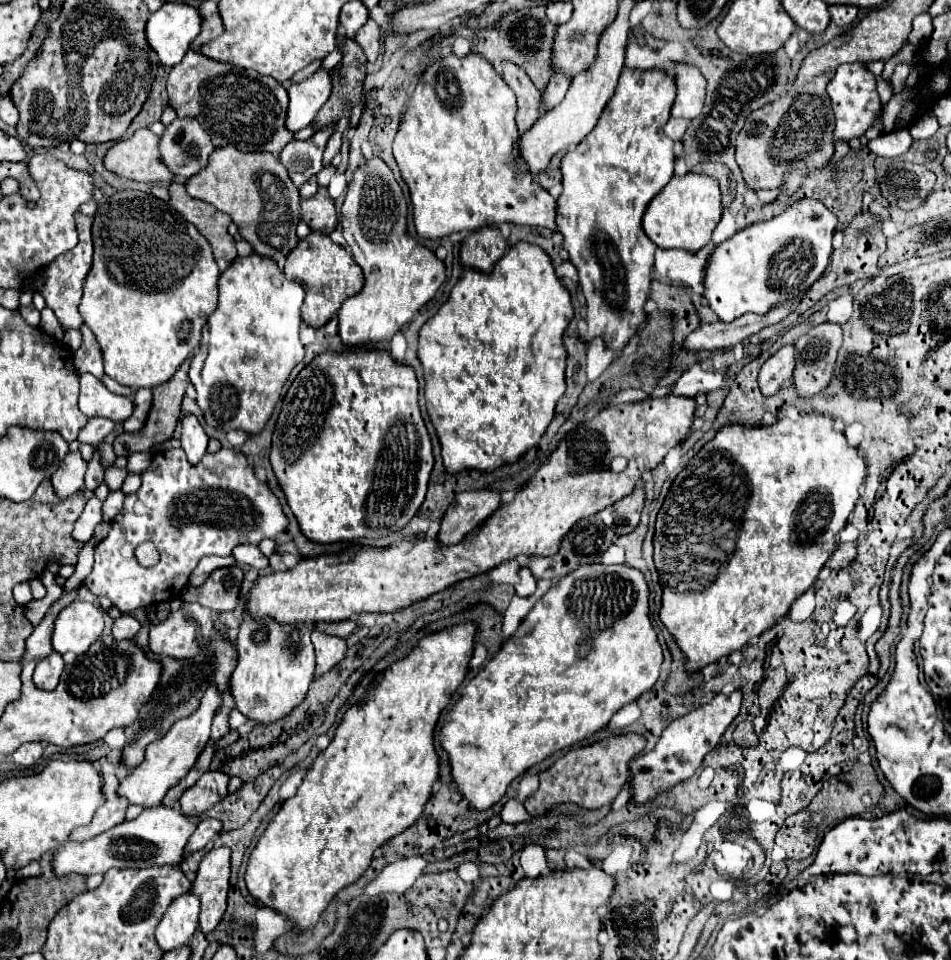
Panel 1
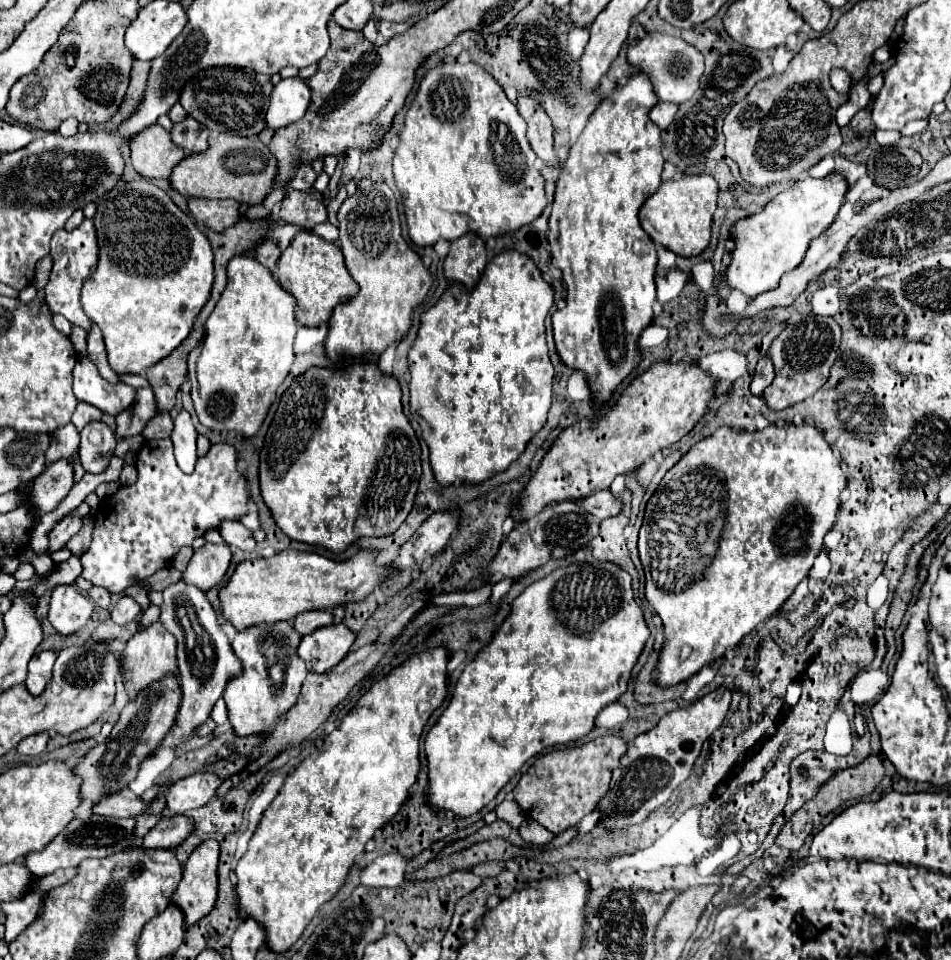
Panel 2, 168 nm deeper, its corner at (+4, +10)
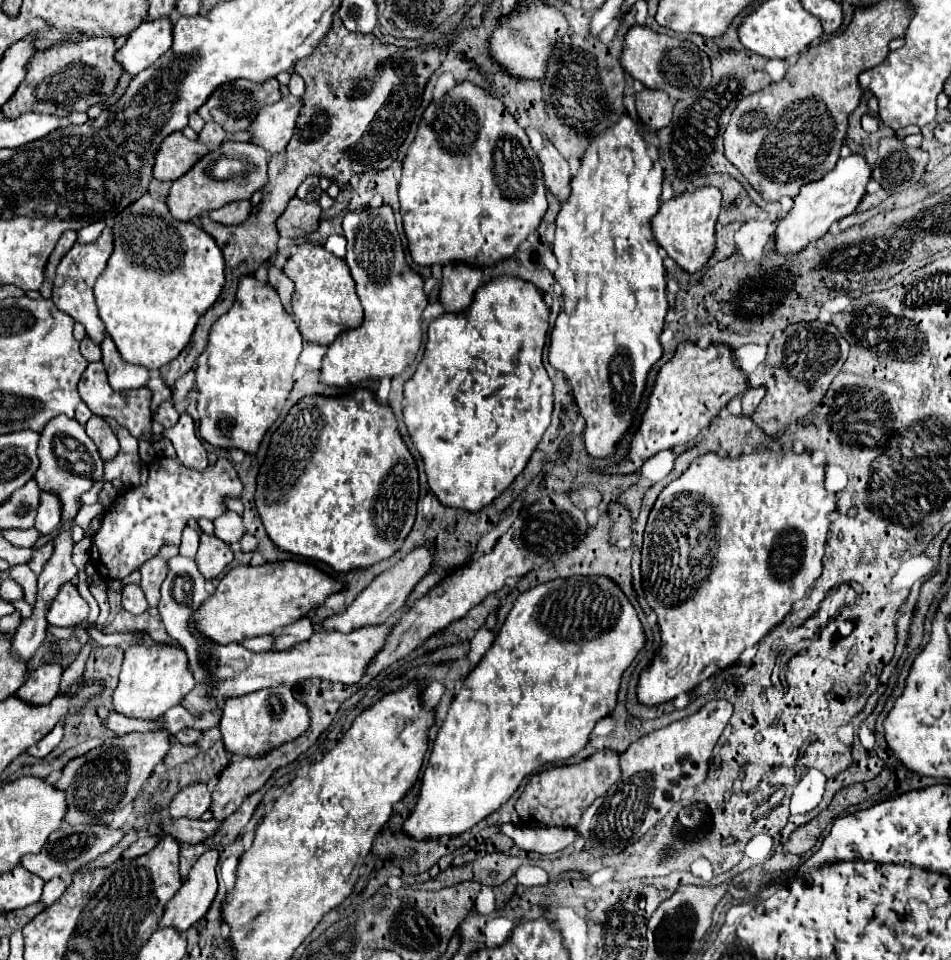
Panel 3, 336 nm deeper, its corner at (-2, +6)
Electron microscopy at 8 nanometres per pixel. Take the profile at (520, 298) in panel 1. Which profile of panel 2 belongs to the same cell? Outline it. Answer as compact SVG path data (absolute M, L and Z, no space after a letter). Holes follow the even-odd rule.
M504 251L504 253L496 255L488 263L488 267L484 269L478 285L472 291L454 289L450 285L448 291L440 297L440 301L432 309L422 313L418 337L416 337L416 341L414 341L414 345L412 345L410 353L408 353L410 409L428 423L428 427L422 429L422 439L426 441L426 445L430 449L432 473L434 473L434 479L440 485L452 485L458 479L466 481L466 483L472 483L472 485L478 485L478 483L490 479L492 475L496 475L500 471L506 471L508 465L512 461L516 461L524 453L528 441L544 427L546 413L548 413L550 401L552 401L552 377L554 377L554 369L552 369L552 363L550 363L550 357L548 357L548 347L546 347L544 321L546 321L548 311L550 311L552 305L554 305L554 289L542 279L542 273L538 271L536 263L528 255L522 255L518 251Z

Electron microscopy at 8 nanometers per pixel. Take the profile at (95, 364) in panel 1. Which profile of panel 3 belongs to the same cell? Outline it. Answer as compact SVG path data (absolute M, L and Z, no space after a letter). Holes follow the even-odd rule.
M108 335L100 343L100 349L102 349L102 363L106 367L108 383L112 383L112 389L140 389L146 385L150 377L148 371L140 365L126 363Z

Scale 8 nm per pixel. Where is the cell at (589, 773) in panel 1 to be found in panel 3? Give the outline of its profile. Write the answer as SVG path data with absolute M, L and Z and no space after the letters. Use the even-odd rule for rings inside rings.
M602 749L588 759L572 765L548 767L536 775L532 775L516 801L516 811L520 815L522 825L526 827L576 827L584 811L592 805L592 801L604 795L610 785L614 785L620 777L620 753L614 749Z

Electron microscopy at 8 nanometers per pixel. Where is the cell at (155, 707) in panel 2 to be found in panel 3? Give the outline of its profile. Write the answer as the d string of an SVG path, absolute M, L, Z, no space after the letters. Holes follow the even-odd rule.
M166 729L148 733L126 733L120 737L112 737L86 755L72 759L64 767L62 777L56 781L56 787L66 791L68 801L68 813L64 821L68 825L110 823L116 811L124 809L138 797L154 767L164 759L170 749L168 737L170 733Z

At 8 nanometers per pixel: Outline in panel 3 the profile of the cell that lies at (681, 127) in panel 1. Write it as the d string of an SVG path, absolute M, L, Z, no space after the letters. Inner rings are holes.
M644 89L636 95L636 107L642 123L652 131L660 131L670 125L674 101L664 91Z

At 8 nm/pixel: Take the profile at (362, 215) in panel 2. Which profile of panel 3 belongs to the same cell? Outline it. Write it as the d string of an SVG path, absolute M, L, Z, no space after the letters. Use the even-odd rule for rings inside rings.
M390 205L348 211L342 227L344 237L348 239L348 255L344 261L356 281L356 293L364 307L364 321L360 327L340 333L322 361L320 381L336 387L346 387L348 383L356 385L364 379L400 375L420 351L420 315L428 305L422 277L410 269L404 259L402 241Z

